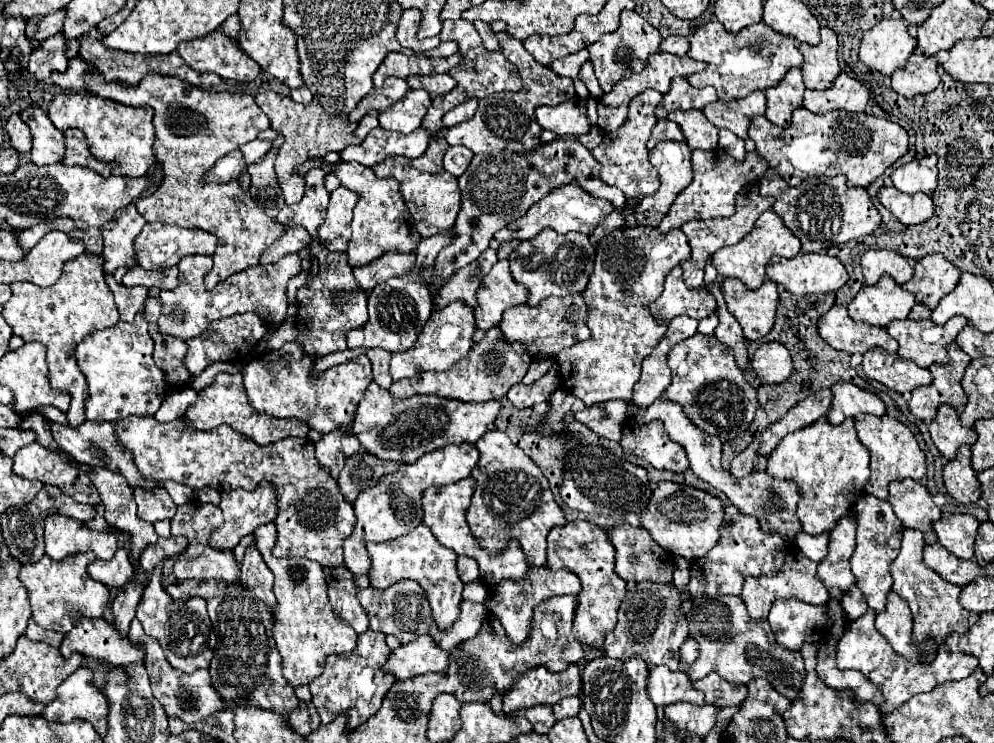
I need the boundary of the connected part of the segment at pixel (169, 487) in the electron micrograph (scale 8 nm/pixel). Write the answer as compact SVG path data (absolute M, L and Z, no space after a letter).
M167 480L164 483L164 487L177 506L184 505L193 499L193 490L188 486L184 487L184 485L174 482L173 480Z

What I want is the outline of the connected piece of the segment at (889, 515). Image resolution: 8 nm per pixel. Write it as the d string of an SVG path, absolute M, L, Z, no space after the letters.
M862 494L860 500L854 504L856 522L858 522L858 536L856 536L856 550L850 558L850 570L856 576L856 584L862 590L868 606L876 612L884 610L886 606L886 594L892 588L892 576L890 576L890 562L900 550L902 540L902 522L894 516L892 506L886 500L878 500L876 496Z

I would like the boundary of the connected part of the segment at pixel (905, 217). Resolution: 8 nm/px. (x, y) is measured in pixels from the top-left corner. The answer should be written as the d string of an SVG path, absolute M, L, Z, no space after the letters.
M882 186L878 192L878 200L886 210L892 212L892 216L896 216L906 226L922 224L934 214L934 204L928 194L902 194L894 186Z

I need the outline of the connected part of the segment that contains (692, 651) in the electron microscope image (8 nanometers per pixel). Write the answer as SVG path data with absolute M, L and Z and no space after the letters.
M692 636L686 638L686 642L680 646L680 670L684 674L688 674L688 668L696 662L698 656L698 644L696 640L692 640Z

